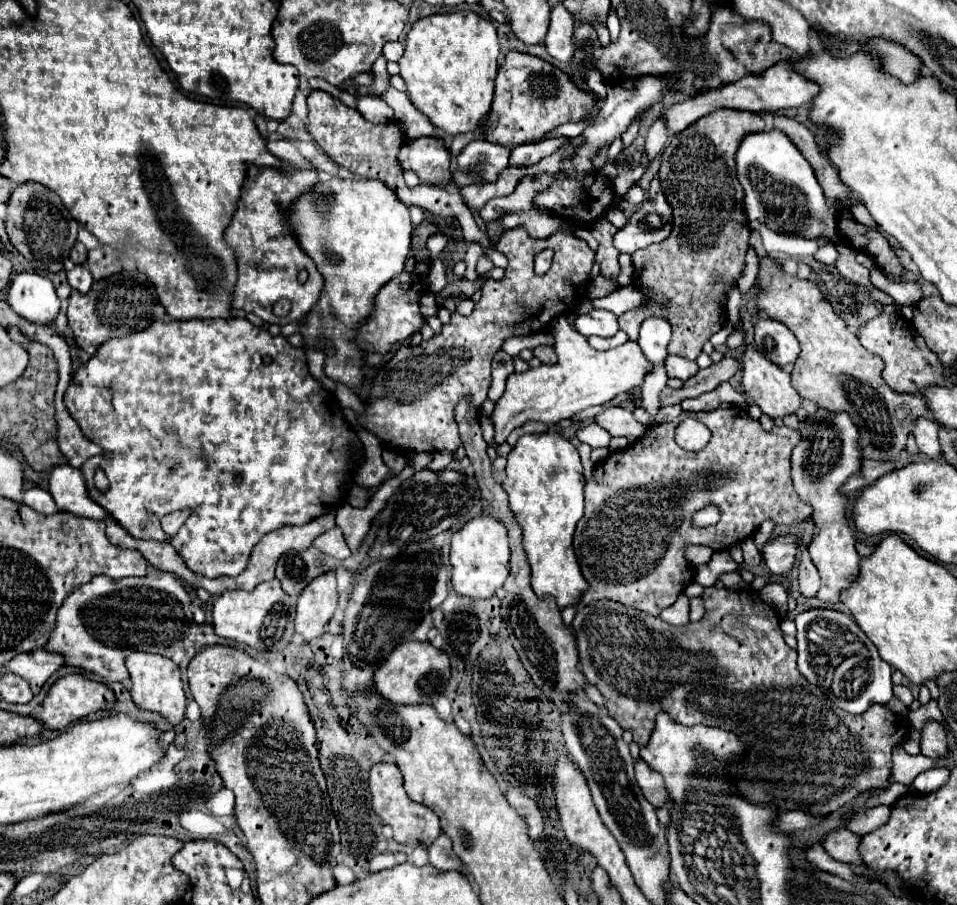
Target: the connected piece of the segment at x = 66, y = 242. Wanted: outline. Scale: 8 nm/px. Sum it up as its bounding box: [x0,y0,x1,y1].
[6,183,78,273]

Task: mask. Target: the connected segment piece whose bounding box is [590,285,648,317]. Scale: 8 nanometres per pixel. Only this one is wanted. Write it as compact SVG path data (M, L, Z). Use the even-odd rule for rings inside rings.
M634 285L622 287L622 289L618 289L618 291L610 293L608 297L593 299L590 301L592 305L594 305L594 308L612 311L616 317L624 315L626 311L632 311L632 309L638 309L638 307L648 305L646 295L644 295L638 287L634 287Z

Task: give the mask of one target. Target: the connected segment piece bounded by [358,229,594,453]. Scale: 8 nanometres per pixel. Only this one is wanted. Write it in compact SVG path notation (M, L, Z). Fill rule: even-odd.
M512 229L512 231L504 231L494 247L508 259L508 267L504 269L506 271L504 279L486 281L482 287L482 297L474 305L474 311L470 315L452 313L450 323L442 327L440 335L434 335L430 341L422 341L418 347L410 347L410 345L400 347L394 353L394 359L388 363L388 367L380 369L380 373L376 375L372 383L372 391L370 391L372 405L368 405L366 413L360 415L358 419L384 445L398 451L406 449L406 453L410 451L434 453L442 449L448 449L454 453L462 445L458 425L454 421L454 407L458 405L460 399L466 399L466 397L476 407L476 411L482 407L482 403L486 401L488 387L490 387L490 363L496 351L502 349L504 341L508 337L522 337L522 335L536 333L540 329L550 327L552 319L576 309L578 303L586 299L584 295L590 285L588 273L592 269L592 257L594 257L594 251L586 245L586 241L574 235L566 235L562 231L558 231L556 235L548 239L530 239L524 229ZM544 249L554 251L552 269L546 275L536 277L534 257L536 253Z

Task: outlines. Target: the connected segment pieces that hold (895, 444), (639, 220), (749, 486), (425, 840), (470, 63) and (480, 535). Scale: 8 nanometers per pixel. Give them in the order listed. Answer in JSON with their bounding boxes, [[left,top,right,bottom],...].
[[756,257,930,461],[614,191,672,253],[574,407,812,615],[368,763,442,847],[400,11,498,135],[450,515,510,599]]

